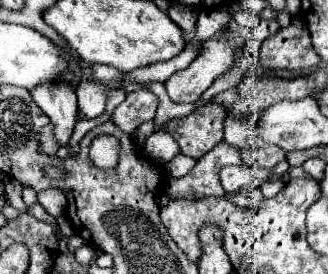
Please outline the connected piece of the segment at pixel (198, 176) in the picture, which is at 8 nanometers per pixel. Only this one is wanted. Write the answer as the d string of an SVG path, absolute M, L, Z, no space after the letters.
M226 141L218 143L210 153L198 159L196 167L180 179L166 179L166 193L170 197L188 197L188 199L202 199L202 197L221 197L225 195L219 181L219 173L226 165L240 165L240 151L238 147L228 145Z

